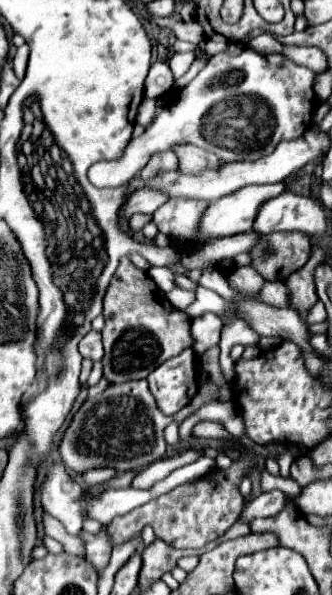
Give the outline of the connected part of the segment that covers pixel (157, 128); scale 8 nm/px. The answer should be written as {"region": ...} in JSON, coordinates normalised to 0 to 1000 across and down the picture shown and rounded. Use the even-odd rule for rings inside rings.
{"region":[[[750,79],[714,96],[642,92],[617,116],[503,173],[509,180],[485,183],[437,224],[383,240],[364,267],[298,271],[268,281],[268,304],[286,314],[364,314],[443,277],[461,257],[503,254],[533,240],[599,244],[678,274],[786,267],[822,257],[840,237],[895,234],[931,217],[943,136],[937,116],[901,113],[852,92],[774,89]]]}

